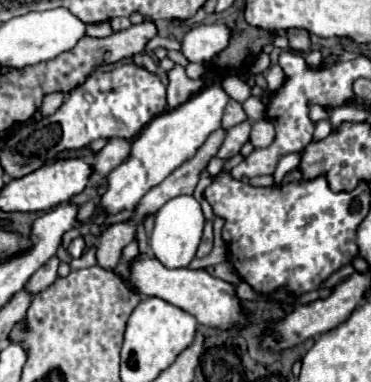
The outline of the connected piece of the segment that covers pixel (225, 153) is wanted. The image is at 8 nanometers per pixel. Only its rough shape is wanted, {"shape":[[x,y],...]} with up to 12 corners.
{"shape":[[248,121],[228,129],[218,159],[238,155],[250,137]]}

